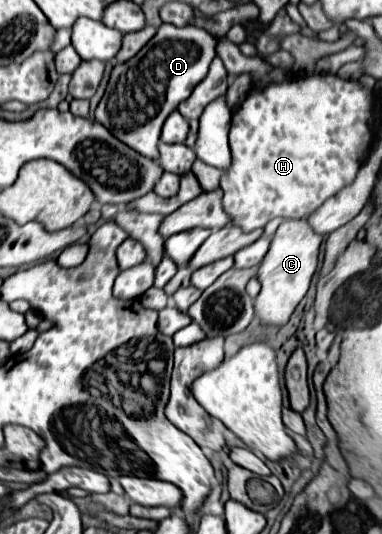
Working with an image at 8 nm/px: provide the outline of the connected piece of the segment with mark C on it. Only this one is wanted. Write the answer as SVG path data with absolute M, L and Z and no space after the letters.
M286 220L274 232L272 244L258 268L258 280L262 284L256 300L254 300L254 316L264 326L284 326L298 306L298 302L306 296L310 280L318 266L322 234L316 234L302 220Z

